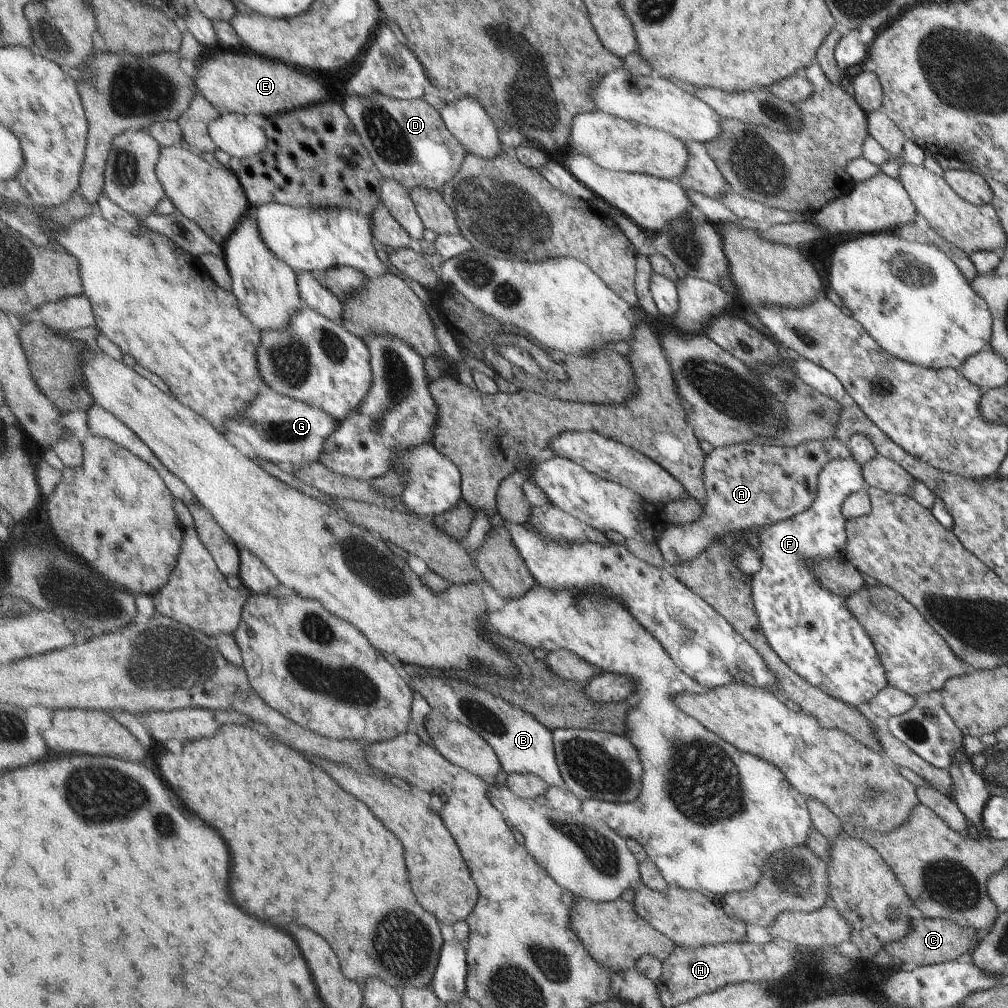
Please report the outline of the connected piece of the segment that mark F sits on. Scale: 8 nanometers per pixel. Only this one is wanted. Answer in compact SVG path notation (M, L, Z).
M851 454L848 459L836 459L826 463L818 475L817 497L808 510L758 530L761 546L764 546L764 550L760 550L764 553L764 570L751 576L755 610L772 650L775 650L801 679L807 680L832 698L840 699L854 707L864 702L869 703L887 688L886 668L874 646L874 640L847 606L847 598L836 595L823 586L822 580L815 574L813 562L826 561L830 557L846 560L847 518L842 506L850 494L865 488L862 471L863 465L857 463Z

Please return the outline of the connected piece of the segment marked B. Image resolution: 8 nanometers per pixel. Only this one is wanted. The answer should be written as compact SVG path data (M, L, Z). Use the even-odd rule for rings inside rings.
M431 671L418 676L407 676L408 684L428 702L432 712L448 721L465 723L468 728L484 737L494 749L502 770L510 773L535 774L547 782L547 786L566 787L556 760L554 734L535 716L519 706L508 703L489 691L466 681L448 679Z

